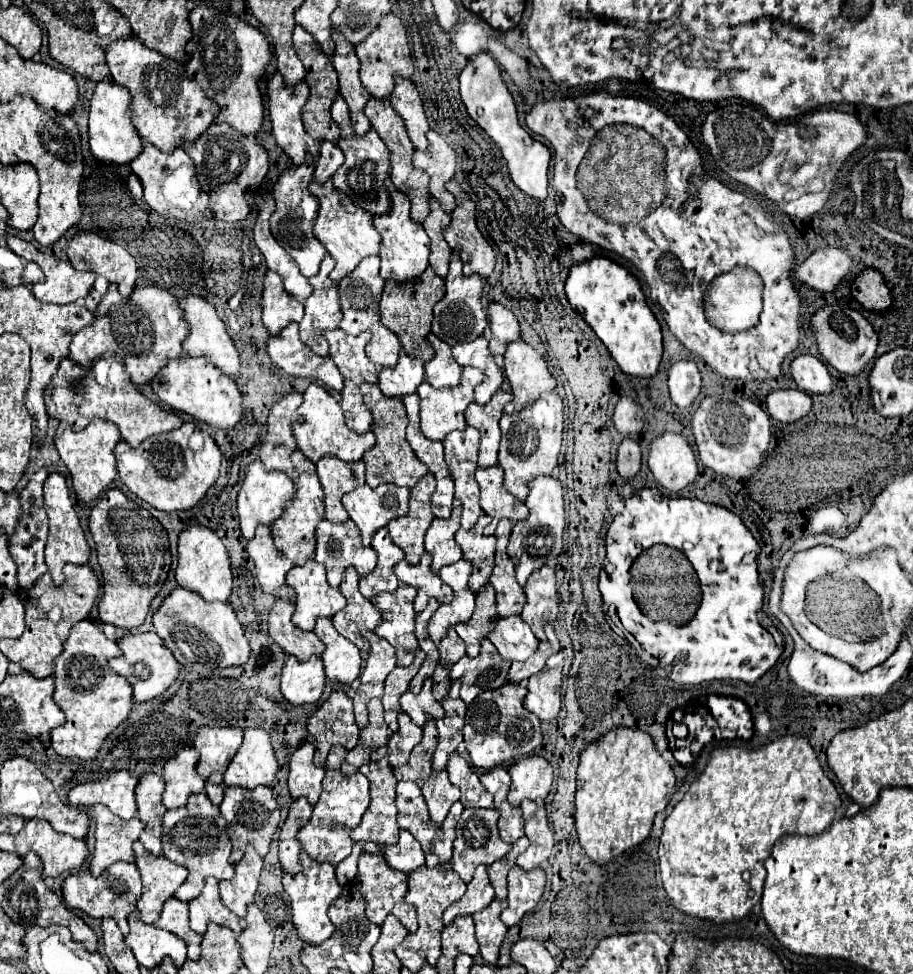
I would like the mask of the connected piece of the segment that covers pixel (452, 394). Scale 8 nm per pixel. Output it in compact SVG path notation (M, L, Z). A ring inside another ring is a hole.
M466 366L462 370L462 380L454 388L432 388L428 382L422 382L418 388L420 394L420 430L430 440L444 440L444 436L452 430L466 428L464 410L470 402L474 402L474 388L482 382L482 372L478 368Z

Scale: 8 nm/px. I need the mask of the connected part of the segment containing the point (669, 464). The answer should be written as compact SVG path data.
M672 432L656 438L650 444L648 466L658 484L662 484L672 494L690 486L698 476L696 456L690 444Z

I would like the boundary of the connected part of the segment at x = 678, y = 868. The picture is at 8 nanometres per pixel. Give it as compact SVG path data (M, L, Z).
M782 736L756 750L738 746L716 748L704 772L692 782L686 796L664 820L658 854L664 890L672 906L688 916L710 920L714 924L746 918L752 914L754 904L760 904L764 860L770 856L772 844L786 834L822 834L834 822L836 806L840 806L840 796L834 784L820 768L808 740L800 736Z

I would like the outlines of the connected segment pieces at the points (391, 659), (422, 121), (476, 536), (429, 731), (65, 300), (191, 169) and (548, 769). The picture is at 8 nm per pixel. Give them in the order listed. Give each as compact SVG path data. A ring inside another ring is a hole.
M368 632L366 640L370 642L370 654L366 660L366 668L360 676L362 686L358 690L362 690L368 698L380 698L384 692L384 680L396 666L396 656L392 644L378 638L374 632Z
M398 76L396 86L390 94L390 102L394 104L394 110L402 116L412 144L418 150L426 150L426 146L428 146L426 130L430 126L428 126L428 120L426 120L426 114L424 114L422 98L420 98L416 86L412 84L412 80Z
M482 516L478 524L470 530L460 528L456 532L456 542L464 552L464 558L472 562L474 570L470 576L470 590L476 594L482 584L488 582L492 566L494 566L494 546L496 546L496 536L486 536L482 530L490 522L488 516Z
M428 718L426 724L424 724L424 736L420 740L418 746L414 746L414 750L410 752L410 758L406 764L398 766L398 768L392 768L396 780L410 780L410 782L416 782L422 790L422 796L428 804L428 812L430 812L430 820L440 828L442 826L442 820L446 818L450 806L460 798L460 790L448 780L448 772L446 770L434 770L432 768L432 754L436 750L436 742L438 742L438 730L436 730L436 720L434 718Z
M8 236L6 242L8 242L10 250L14 250L18 256L22 256L26 260L36 262L42 268L42 272L46 274L46 282L30 284L32 294L40 302L70 304L70 302L76 302L76 300L88 296L88 292L96 280L94 272L78 272L78 270L74 270L74 266L70 262L44 254L22 238Z
M144 144L144 150L130 162L130 168L144 186L144 200L158 214L168 216L168 218L190 220L190 222L200 222L210 216L208 194L200 188L196 180L196 166L192 158L180 148L166 154L166 152L160 152L152 144Z
M528 756L508 768L512 776L508 802L520 806L522 800L544 800L552 786L552 766L542 756Z

